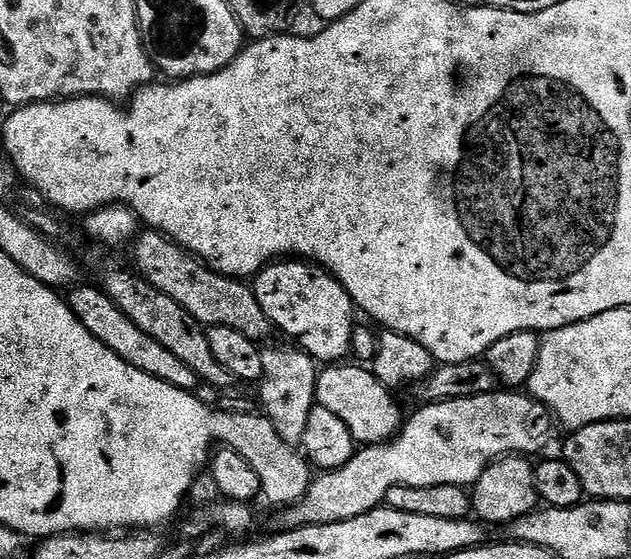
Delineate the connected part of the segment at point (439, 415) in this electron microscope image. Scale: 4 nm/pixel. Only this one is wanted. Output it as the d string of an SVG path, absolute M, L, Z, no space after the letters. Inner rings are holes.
M497 390L490 396L467 396L466 398L458 398L457 400L437 400L435 402L425 403L424 408L420 408L412 417L405 419L402 424L402 431L395 438L386 441L384 444L369 444L361 447L356 455L350 458L350 462L346 462L346 466L342 466L333 472L320 472L312 481L312 485L308 488L308 492L295 504L285 507L279 514L280 520L285 529L300 528L304 524L329 524L330 522L342 522L350 518L358 518L358 514L366 514L370 510L381 507L384 504L386 494L390 494L390 490L394 490L394 486L458 486L459 488L468 488L475 485L478 478L482 478L484 471L503 456L522 456L531 457L531 452L540 452L552 440L552 424L554 425L554 417L544 405L539 404L537 400L532 399L527 394L521 394L516 390Z

